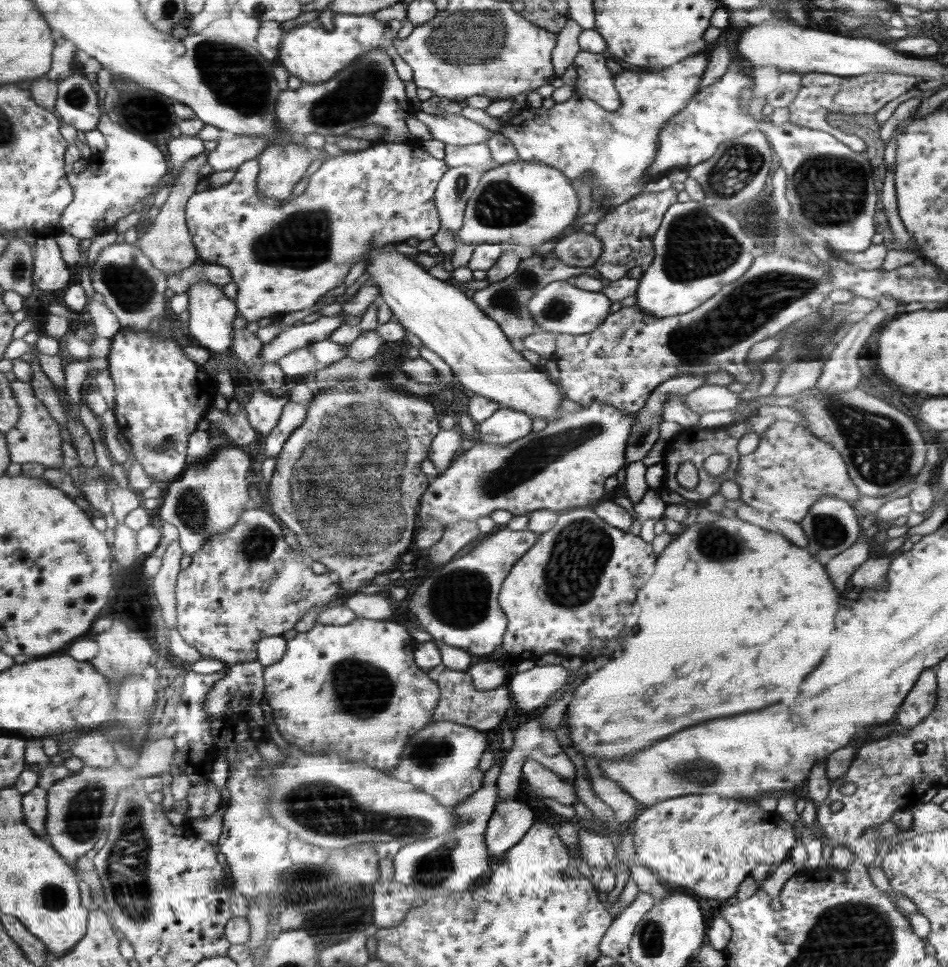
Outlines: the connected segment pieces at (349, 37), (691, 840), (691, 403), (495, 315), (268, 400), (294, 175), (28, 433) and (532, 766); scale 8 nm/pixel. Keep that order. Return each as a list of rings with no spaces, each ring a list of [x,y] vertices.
[[[338,12],[285,32],[277,60],[291,76],[307,84],[320,85],[333,80],[336,74],[350,67],[356,61],[356,56],[378,48],[382,34],[384,24],[371,13],[357,15]]]
[[[688,794],[647,808],[631,826],[635,835],[632,861],[651,869],[669,888],[691,892],[699,898],[728,898],[730,901],[730,896],[736,895],[740,882],[751,876],[750,872],[760,862],[779,865],[796,842],[792,824],[784,822],[777,811],[764,812],[756,803],[746,804],[717,794]]]
[[[704,384],[685,395],[685,404],[692,412],[701,415],[717,410],[739,409],[744,402],[738,393],[730,391],[727,386]]]
[[[550,251],[544,255],[535,255],[522,259],[517,266],[516,272],[508,278],[503,278],[500,282],[489,284],[487,287],[477,290],[471,294],[473,300],[490,318],[493,318],[505,331],[505,334],[515,340],[522,340],[529,334],[538,330],[529,308],[528,301],[538,292],[538,289],[544,288],[550,282],[566,281],[573,276],[584,275],[583,267],[564,264],[555,254]]]
[[[256,390],[248,403],[244,404],[246,416],[250,426],[263,435],[269,432],[278,424],[284,405],[288,398],[276,398],[269,395],[269,392]]]
[[[269,146],[256,158],[259,164],[260,198],[288,202],[294,184],[304,176],[308,166],[323,156],[322,148],[304,146]]]
[[[13,379],[13,389],[17,395],[18,402],[21,403],[23,415],[19,425],[7,434],[13,462],[16,464],[34,463],[45,464],[49,468],[60,468],[64,466],[64,438],[62,438],[62,428],[60,424],[50,414],[46,404],[36,396],[34,386],[31,382]]]
[[[533,758],[525,760],[521,774],[521,780],[540,792],[544,798],[550,797],[571,807],[578,799],[573,783],[564,782],[558,774],[554,774]]]

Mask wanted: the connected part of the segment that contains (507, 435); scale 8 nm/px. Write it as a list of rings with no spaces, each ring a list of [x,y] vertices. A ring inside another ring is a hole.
[[[503,407],[478,426],[476,442],[487,444],[509,444],[531,433],[530,415],[521,410]]]

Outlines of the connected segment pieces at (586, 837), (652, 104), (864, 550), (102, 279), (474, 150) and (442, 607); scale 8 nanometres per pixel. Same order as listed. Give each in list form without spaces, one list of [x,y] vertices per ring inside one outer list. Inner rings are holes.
[[[579,830],[578,833],[580,858],[592,869],[610,868],[608,862],[614,860],[614,856],[616,856],[616,848],[610,842],[610,837],[588,830]]]
[[[693,54],[660,73],[624,71],[615,77],[622,100],[616,111],[605,110],[576,91],[570,100],[549,110],[543,106],[524,108],[518,116],[503,123],[500,133],[514,145],[520,160],[540,161],[557,167],[576,186],[587,172],[592,172],[591,184],[599,184],[608,196],[601,204],[602,208],[614,210],[624,202],[634,200],[642,190],[647,179],[643,183],[641,177],[649,174],[657,156],[662,126],[693,101],[708,65],[709,54]]]
[[[854,543],[844,553],[838,554],[833,559],[834,562],[826,564],[826,566],[830,566],[830,578],[834,576],[834,586],[838,586],[838,590],[844,590],[848,586],[848,579],[863,563],[869,560],[870,543]]]
[[[114,243],[106,247],[95,261],[93,281],[89,284],[95,295],[103,297],[107,305],[120,317],[124,327],[148,330],[156,318],[163,321],[170,311],[170,298],[166,296],[169,277],[137,243]]]
[[[482,142],[466,147],[446,144],[443,161],[450,166],[450,168],[473,166],[484,169],[485,171],[498,165],[498,163],[494,162],[491,158],[488,142]]]
[[[506,528],[486,536],[484,542],[462,558],[435,570],[430,578],[423,580],[410,600],[410,611],[416,616],[419,627],[431,634],[434,641],[442,640],[450,646],[466,648],[476,656],[502,648],[500,644],[504,632],[507,632],[508,619],[498,606],[499,592],[514,564],[528,552],[528,548],[534,546],[538,538],[540,534],[527,528],[514,532]]]

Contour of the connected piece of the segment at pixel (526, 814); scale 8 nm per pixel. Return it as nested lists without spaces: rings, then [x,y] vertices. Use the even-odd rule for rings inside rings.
[[[516,798],[498,800],[495,813],[486,826],[487,850],[494,855],[495,862],[501,861],[512,846],[528,832],[534,824],[532,809]]]

